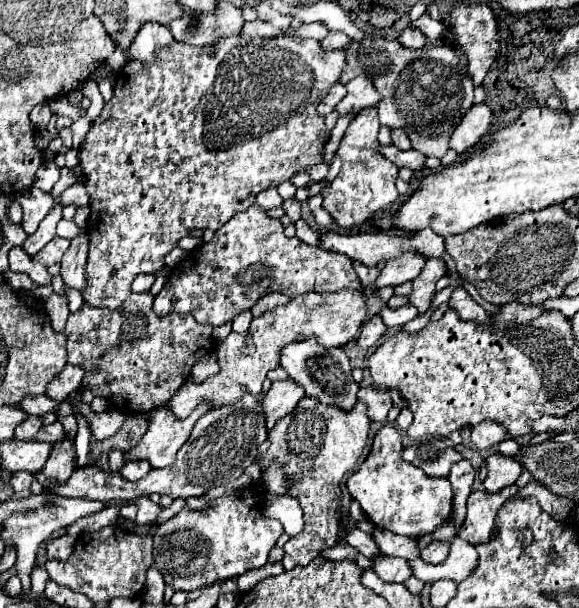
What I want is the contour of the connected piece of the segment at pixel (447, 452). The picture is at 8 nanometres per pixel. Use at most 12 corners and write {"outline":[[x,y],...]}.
{"outline":[[429,440],[405,448],[403,458],[427,476],[449,476],[461,452]]}

